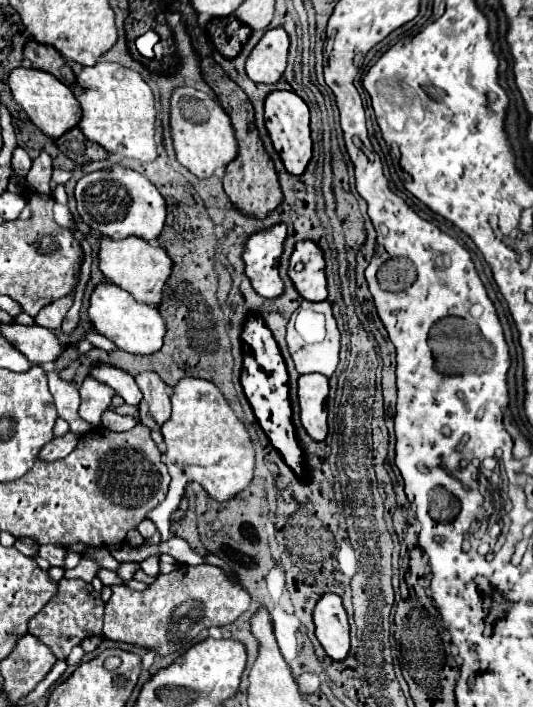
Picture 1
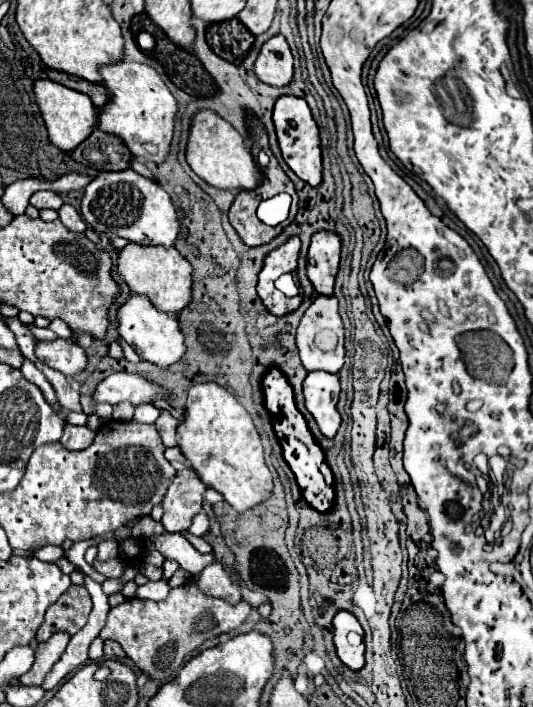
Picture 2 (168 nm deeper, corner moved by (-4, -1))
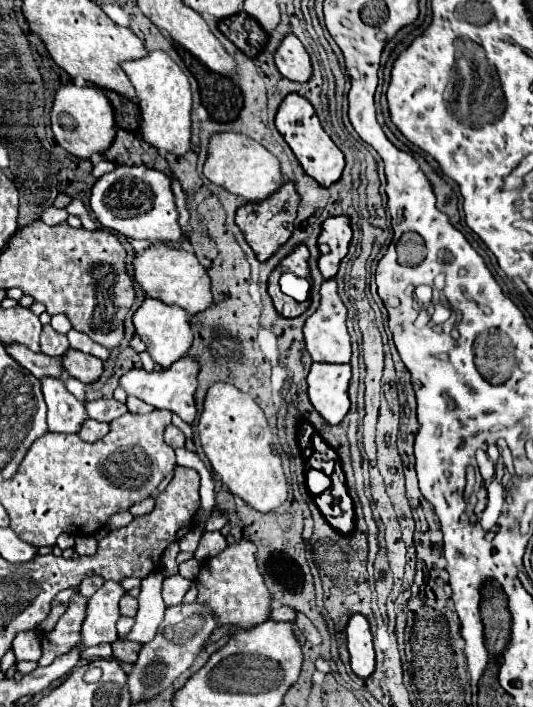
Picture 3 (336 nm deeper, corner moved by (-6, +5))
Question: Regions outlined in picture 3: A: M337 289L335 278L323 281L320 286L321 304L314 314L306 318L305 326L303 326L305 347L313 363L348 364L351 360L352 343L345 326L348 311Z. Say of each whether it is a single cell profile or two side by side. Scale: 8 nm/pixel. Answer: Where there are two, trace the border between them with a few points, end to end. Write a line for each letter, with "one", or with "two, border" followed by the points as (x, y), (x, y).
A: one

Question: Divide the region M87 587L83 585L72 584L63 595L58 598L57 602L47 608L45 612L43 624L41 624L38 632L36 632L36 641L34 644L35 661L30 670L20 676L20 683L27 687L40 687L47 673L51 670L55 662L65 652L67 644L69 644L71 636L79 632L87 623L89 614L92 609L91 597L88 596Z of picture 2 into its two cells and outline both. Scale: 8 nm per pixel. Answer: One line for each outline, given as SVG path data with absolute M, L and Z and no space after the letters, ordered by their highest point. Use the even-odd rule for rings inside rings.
M72 584L57 602L47 608L43 624L36 632L36 641L46 642L56 632L67 632L75 635L87 623L92 609L91 597L87 587Z
M56 632L46 642L38 642L34 644L35 661L30 670L20 676L20 683L27 687L40 687L47 673L51 670L55 662L65 652L67 644L69 644L71 635L67 632Z

